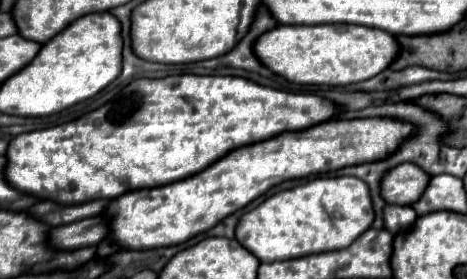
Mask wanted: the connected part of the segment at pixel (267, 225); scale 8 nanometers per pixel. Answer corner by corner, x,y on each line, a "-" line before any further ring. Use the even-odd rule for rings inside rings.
319,177
279,191
257,209
245,213
237,225
237,241
259,261
283,261
313,253
339,251
365,233
375,219
369,185
357,177

